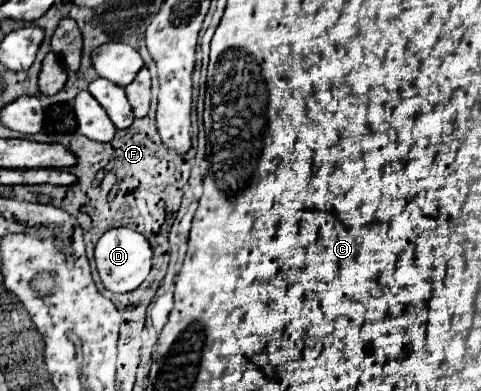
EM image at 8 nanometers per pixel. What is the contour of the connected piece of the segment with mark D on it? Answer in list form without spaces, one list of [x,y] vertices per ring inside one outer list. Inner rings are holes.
[[[115,227],[105,231],[95,245],[95,265],[97,265],[99,277],[103,285],[113,293],[127,293],[137,289],[149,275],[151,257],[153,257],[153,251],[149,247],[149,241],[141,233],[129,227]]]

